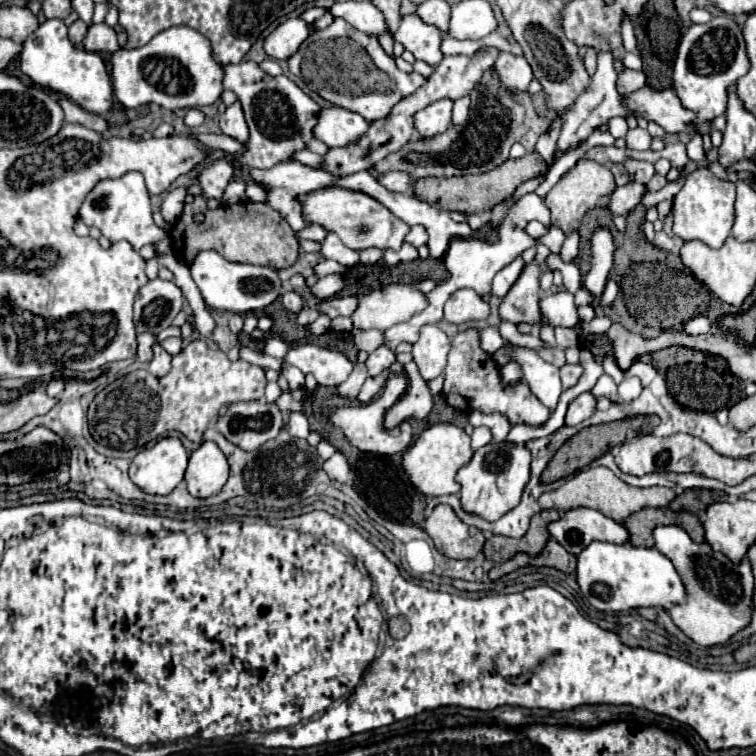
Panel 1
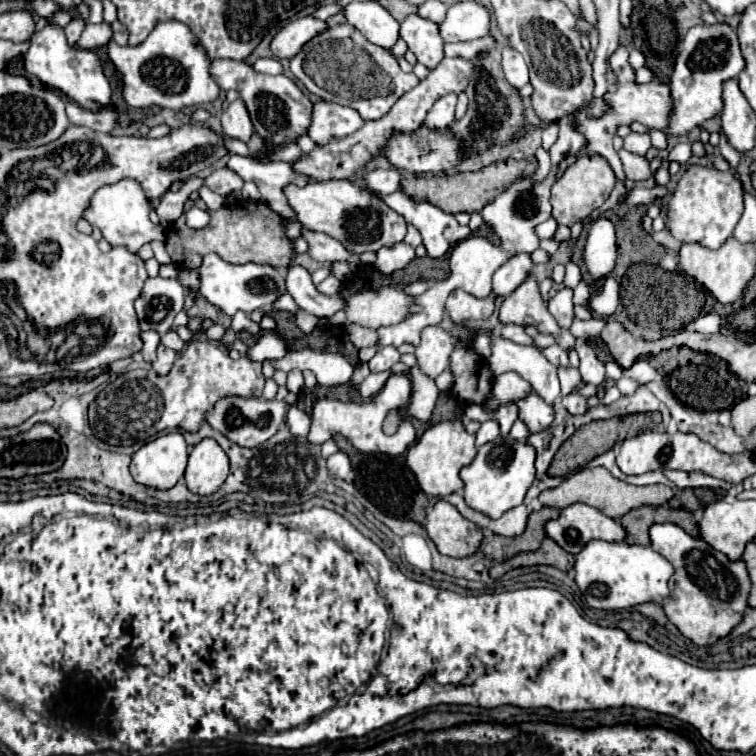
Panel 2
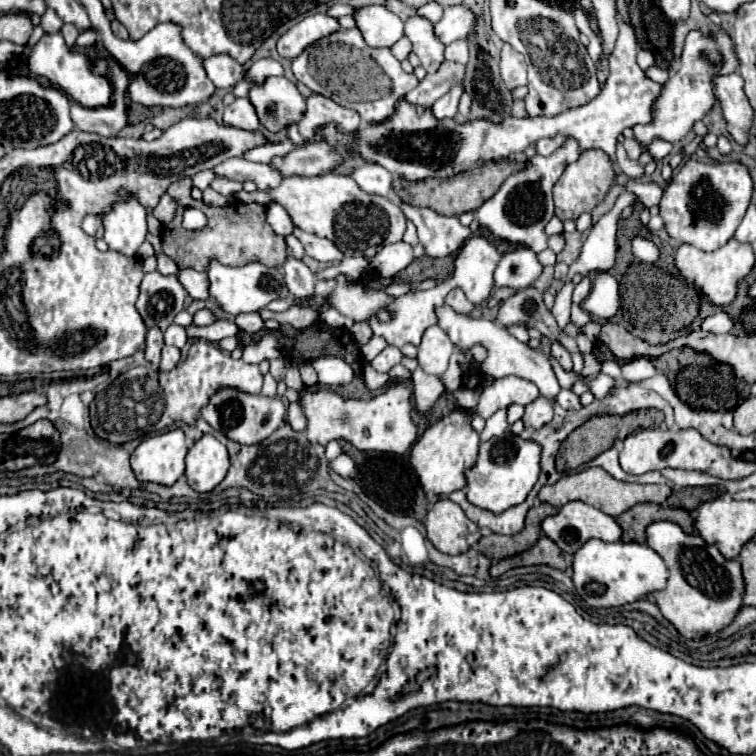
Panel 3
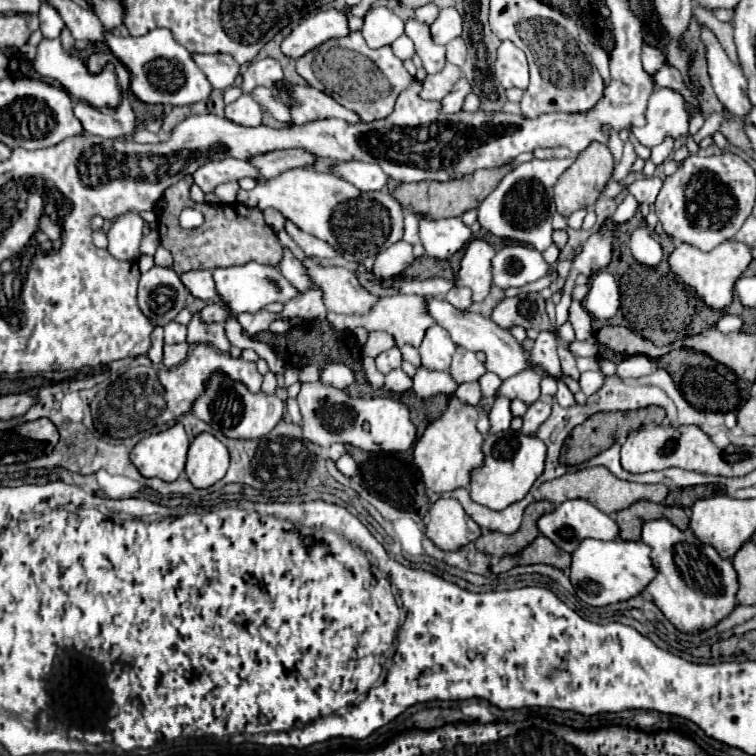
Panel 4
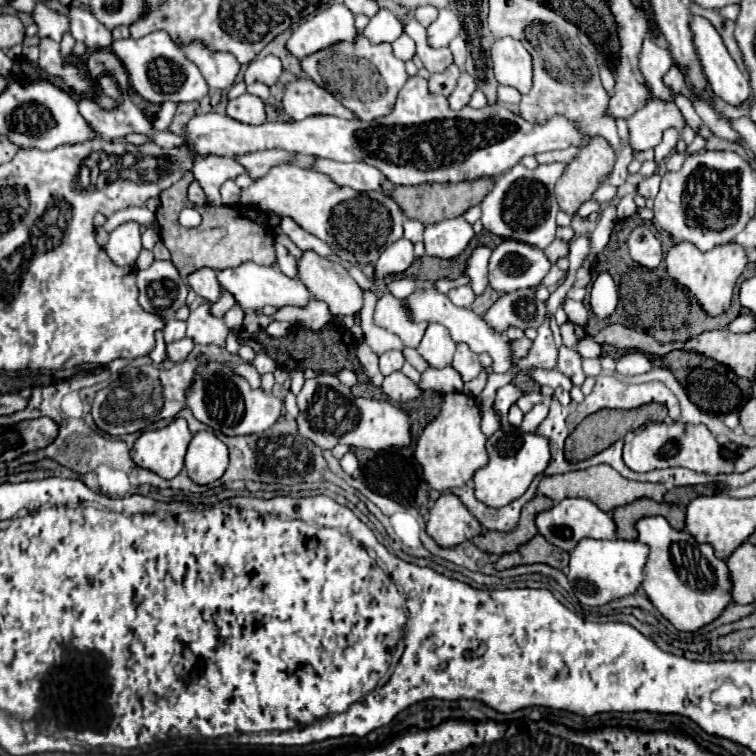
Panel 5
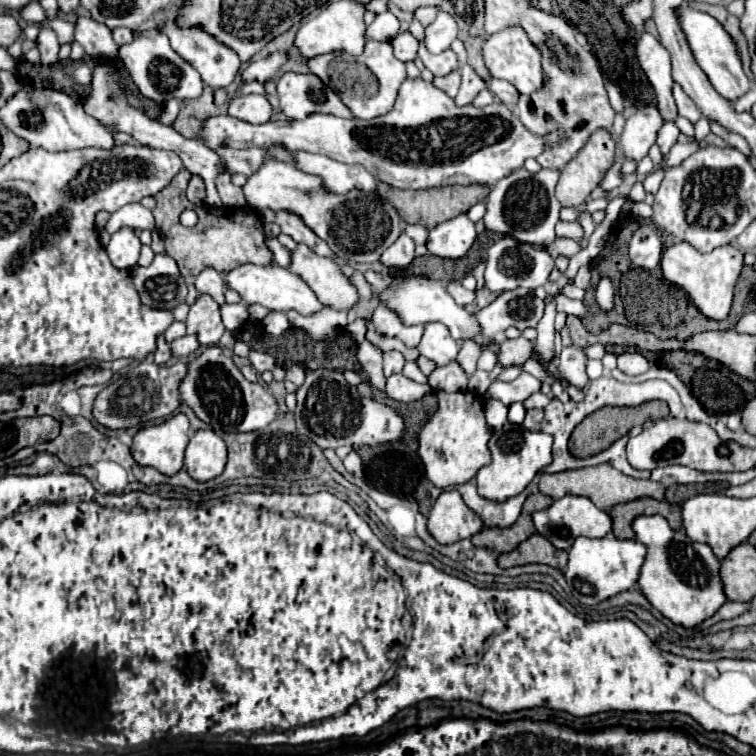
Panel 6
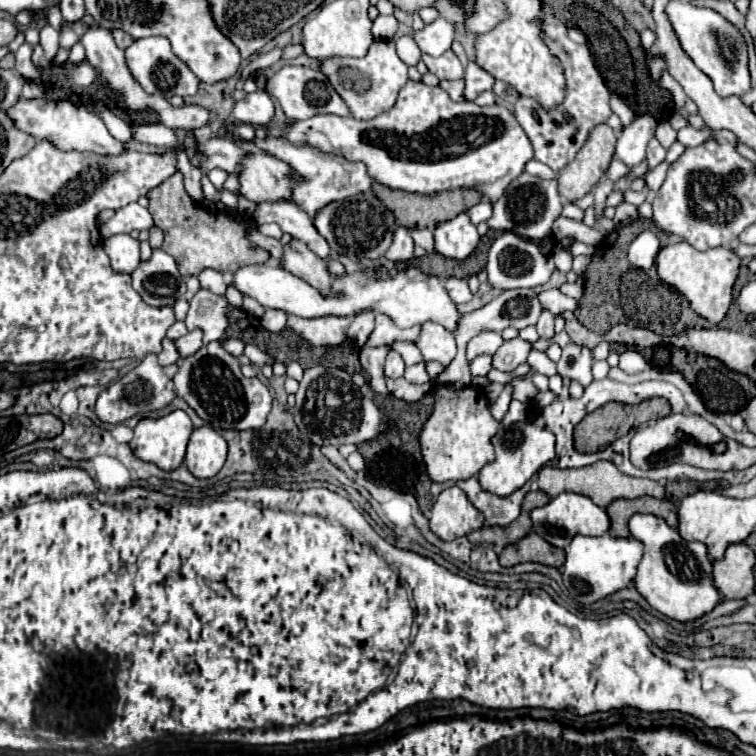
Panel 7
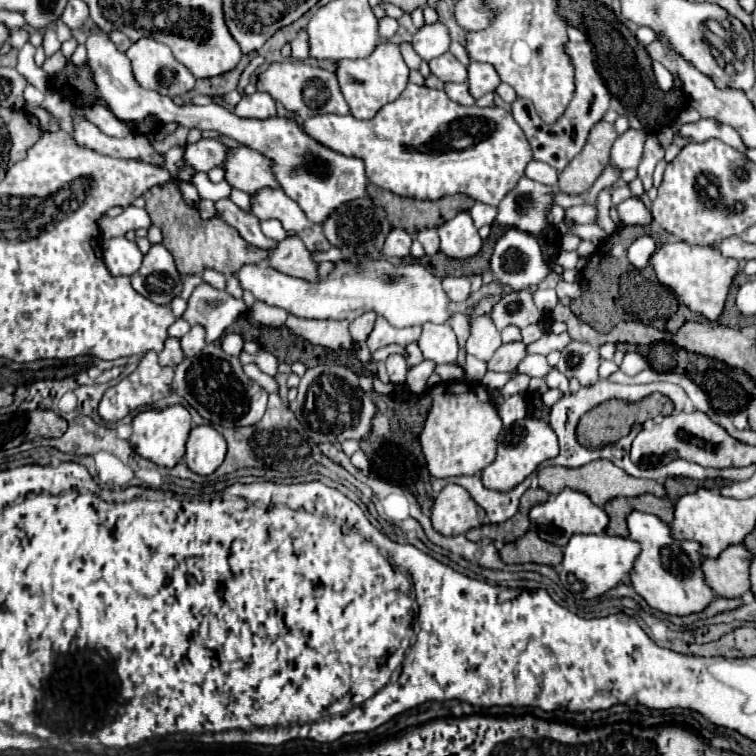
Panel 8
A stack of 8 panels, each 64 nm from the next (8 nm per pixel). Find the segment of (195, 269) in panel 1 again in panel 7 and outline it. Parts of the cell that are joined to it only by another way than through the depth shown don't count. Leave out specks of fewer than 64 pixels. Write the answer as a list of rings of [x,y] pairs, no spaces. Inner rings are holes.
[[[266,262],[266,264],[254,264],[254,266],[242,266],[234,272],[234,284],[236,288],[258,300],[264,308],[278,308],[294,316],[302,318],[318,318],[318,316],[356,316],[362,310],[372,310],[390,316],[398,328],[412,328],[416,324],[424,322],[436,322],[446,326],[448,330],[456,330],[460,312],[456,310],[456,304],[450,300],[448,292],[442,286],[442,280],[436,276],[428,276],[418,268],[404,268],[396,274],[390,274],[384,266],[374,268],[368,276],[368,272],[356,272],[356,274],[344,274],[334,276],[332,280],[332,296],[322,296],[316,288],[312,288],[302,278],[296,278],[294,274],[286,272],[284,268]]]

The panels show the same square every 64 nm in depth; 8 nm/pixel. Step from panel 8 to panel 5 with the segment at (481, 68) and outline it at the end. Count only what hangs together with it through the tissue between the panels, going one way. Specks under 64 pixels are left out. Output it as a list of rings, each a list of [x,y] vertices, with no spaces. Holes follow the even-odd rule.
[[[462,70],[460,80],[458,80],[458,86],[456,86],[456,90],[450,94],[450,98],[448,98],[448,100],[450,100],[450,108],[454,108],[454,110],[464,108],[464,106],[470,102],[474,90],[476,90],[476,80],[474,80],[466,70]]]

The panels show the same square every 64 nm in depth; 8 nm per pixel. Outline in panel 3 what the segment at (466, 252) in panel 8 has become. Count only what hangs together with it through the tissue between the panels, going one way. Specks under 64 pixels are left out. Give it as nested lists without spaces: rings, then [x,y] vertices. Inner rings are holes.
[[[400,202],[400,208],[418,228],[418,238],[430,258],[454,254],[472,234],[456,216],[440,216],[430,208],[414,208],[404,202]]]

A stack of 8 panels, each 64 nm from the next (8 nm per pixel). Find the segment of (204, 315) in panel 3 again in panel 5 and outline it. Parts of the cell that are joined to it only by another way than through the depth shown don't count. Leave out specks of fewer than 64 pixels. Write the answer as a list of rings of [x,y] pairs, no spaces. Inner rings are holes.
[[[224,292],[224,294],[222,294],[222,298],[212,306],[212,314],[220,318],[220,316],[224,316],[224,314],[234,306],[234,304],[236,304],[234,296],[230,296],[230,292]]]

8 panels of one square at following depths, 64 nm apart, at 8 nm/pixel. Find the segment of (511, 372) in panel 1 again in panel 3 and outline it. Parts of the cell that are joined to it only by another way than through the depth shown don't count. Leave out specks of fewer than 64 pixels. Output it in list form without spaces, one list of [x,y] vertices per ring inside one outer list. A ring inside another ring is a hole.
[[[506,376],[496,380],[492,386],[486,386],[482,392],[482,398],[476,406],[478,416],[484,420],[490,418],[498,408],[506,408],[514,402],[518,404],[530,404],[538,398],[538,388],[530,380],[522,380],[518,376]]]

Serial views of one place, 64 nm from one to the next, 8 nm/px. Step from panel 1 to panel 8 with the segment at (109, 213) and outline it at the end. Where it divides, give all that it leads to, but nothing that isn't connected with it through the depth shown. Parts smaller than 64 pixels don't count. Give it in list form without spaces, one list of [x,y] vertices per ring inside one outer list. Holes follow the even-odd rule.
[[[124,236],[104,242],[104,264],[112,276],[132,276],[142,264],[142,252]]]

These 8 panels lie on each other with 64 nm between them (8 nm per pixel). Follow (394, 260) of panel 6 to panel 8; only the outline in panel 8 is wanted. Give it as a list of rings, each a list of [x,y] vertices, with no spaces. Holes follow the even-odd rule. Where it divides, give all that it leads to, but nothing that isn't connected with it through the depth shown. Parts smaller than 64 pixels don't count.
[[[392,230],[386,236],[386,242],[382,246],[382,254],[386,258],[398,256],[398,258],[406,258],[410,254],[410,244],[412,244],[412,236],[406,230]]]

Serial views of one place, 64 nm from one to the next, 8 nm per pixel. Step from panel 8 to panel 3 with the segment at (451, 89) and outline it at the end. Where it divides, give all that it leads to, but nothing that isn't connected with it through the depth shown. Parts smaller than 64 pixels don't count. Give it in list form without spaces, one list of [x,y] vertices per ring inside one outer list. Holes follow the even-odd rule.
[[[442,62],[440,70],[434,74],[426,74],[426,78],[408,92],[408,102],[416,104],[416,108],[432,106],[440,96],[450,92],[452,86],[460,84],[464,80],[464,66],[456,62]]]

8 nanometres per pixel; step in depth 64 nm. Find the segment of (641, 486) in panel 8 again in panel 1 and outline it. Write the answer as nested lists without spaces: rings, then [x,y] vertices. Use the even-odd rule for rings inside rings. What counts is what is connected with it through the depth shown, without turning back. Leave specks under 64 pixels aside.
[[[586,468],[580,470],[578,474],[574,474],[572,478],[568,478],[558,490],[552,492],[544,492],[538,502],[540,508],[554,508],[558,512],[566,512],[578,506],[586,506],[586,508],[594,508],[598,512],[602,512],[604,516],[616,520],[616,522],[624,522],[632,512],[638,512],[642,508],[666,508],[672,500],[674,500],[676,492],[672,488],[664,488],[664,486],[654,486],[654,488],[634,488],[628,486],[626,482],[622,482],[620,478],[616,478],[608,468]]]

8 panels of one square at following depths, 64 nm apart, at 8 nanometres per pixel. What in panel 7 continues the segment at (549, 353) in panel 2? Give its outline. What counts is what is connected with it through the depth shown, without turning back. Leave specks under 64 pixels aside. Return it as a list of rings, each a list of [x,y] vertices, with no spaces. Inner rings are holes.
[[[570,342],[562,350],[562,358],[558,362],[558,374],[570,380],[578,380],[582,386],[588,386],[594,380],[592,364],[594,364],[592,350]]]

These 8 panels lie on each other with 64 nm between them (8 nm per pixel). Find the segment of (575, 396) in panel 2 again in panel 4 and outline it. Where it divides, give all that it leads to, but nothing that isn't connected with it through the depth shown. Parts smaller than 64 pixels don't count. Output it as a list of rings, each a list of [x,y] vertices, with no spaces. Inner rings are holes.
[[[558,382],[558,392],[556,392],[556,400],[558,400],[558,404],[560,406],[564,406],[564,408],[568,408],[568,406],[572,406],[574,404],[574,394],[562,384],[562,382]]]

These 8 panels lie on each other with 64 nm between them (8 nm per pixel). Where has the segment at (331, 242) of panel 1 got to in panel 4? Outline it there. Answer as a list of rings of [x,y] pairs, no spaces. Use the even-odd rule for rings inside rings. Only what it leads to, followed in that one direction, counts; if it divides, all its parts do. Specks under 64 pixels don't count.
[[[286,220],[284,230],[286,230],[288,236],[306,252],[306,256],[314,256],[314,258],[322,260],[322,258],[332,258],[332,256],[336,254],[334,248],[330,248],[324,240],[318,240],[316,236],[302,232],[302,230],[300,230],[296,224],[292,224],[290,220]]]

